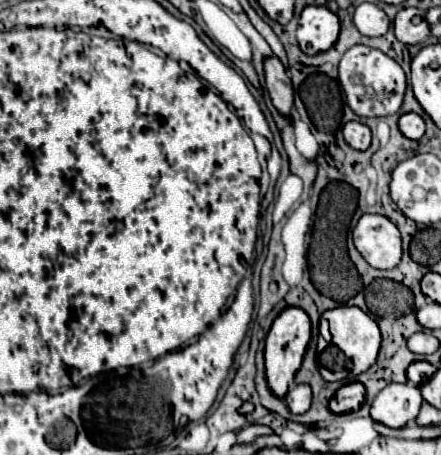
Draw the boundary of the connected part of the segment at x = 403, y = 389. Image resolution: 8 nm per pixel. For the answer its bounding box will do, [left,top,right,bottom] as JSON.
[371,382,421,428]

